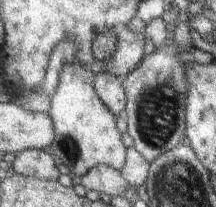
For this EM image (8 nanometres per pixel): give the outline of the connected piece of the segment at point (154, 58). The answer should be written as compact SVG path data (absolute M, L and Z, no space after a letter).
M175 40L165 48L156 48L155 52L146 54L137 70L121 78L127 96L124 117L128 124L128 134L134 140L133 147L137 148L150 164L187 142L188 62L177 60L179 52L183 52L183 48Z

